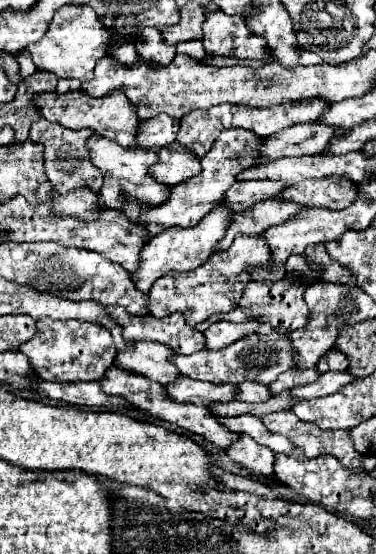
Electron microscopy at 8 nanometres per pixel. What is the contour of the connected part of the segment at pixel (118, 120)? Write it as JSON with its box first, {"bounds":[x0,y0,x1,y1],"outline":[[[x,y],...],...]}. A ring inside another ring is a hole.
{"bounds":[34,90,140,146],"outline":[[[80,90],[66,92],[66,94],[38,92],[34,96],[34,100],[36,100],[34,106],[40,110],[40,116],[50,122],[58,122],[72,130],[90,128],[96,134],[110,138],[124,146],[134,146],[134,142],[136,142],[136,128],[138,128],[140,120],[136,120],[136,110],[128,104],[128,100],[124,100],[122,92],[116,92],[116,96],[104,96],[100,100],[92,100],[92,96],[84,96],[84,92],[80,92]]]}

